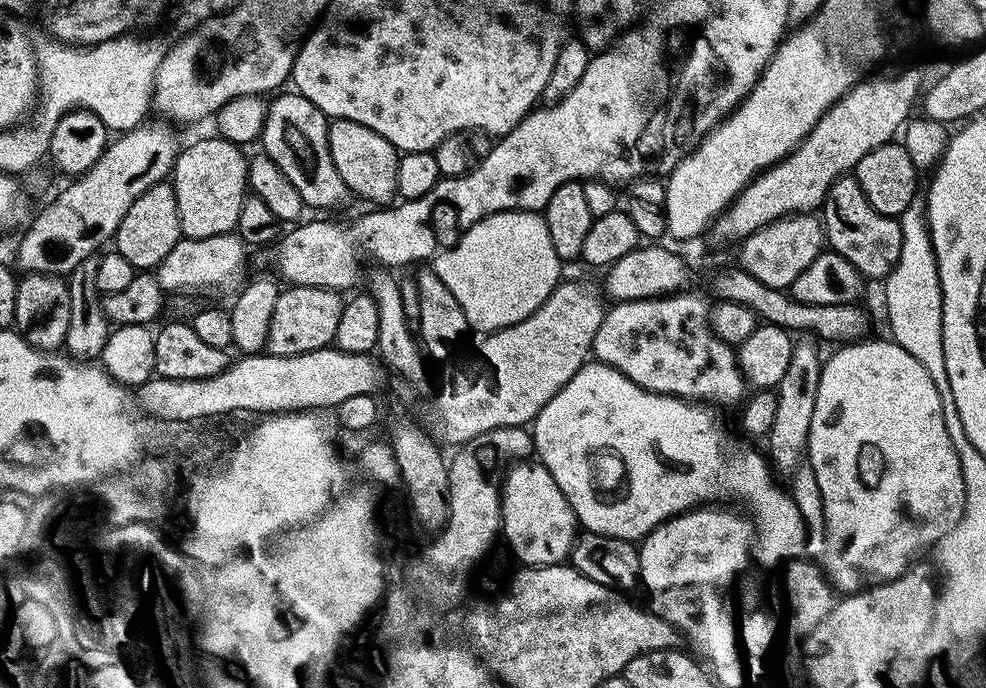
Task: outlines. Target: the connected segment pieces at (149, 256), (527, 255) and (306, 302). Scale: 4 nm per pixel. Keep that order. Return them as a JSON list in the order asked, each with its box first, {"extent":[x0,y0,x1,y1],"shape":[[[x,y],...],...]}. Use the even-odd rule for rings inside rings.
[{"extent":[114,183,182,270],"shape":[[[171,183],[150,186],[146,194],[134,198],[134,206],[126,210],[126,218],[118,226],[114,237],[114,248],[137,270],[155,270],[174,246],[182,239],[178,202]]]},{"extent":[430,212,562,334],"shape":[[[499,212],[482,218],[464,230],[453,248],[437,252],[430,267],[454,294],[469,327],[482,334],[524,321],[562,280],[562,261],[540,212]]]},{"extent":[266,286,345,356],"shape":[[[288,286],[274,302],[274,314],[270,314],[270,334],[266,352],[269,356],[293,356],[310,350],[327,348],[336,339],[338,318],[342,318],[345,301],[341,293],[331,288]]]}]

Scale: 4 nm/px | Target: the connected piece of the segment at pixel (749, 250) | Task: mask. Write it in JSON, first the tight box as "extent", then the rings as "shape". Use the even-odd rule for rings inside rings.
{"extent":[739,214,826,290],"shape":[[[812,214],[783,216],[781,220],[759,228],[754,234],[747,236],[739,247],[739,267],[766,286],[781,290],[791,289],[794,278],[798,278],[798,274],[802,274],[820,256],[826,244],[824,225],[814,217]]]}

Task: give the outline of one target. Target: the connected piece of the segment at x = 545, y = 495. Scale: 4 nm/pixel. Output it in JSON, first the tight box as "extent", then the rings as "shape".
{"extent":[502,462,578,568],"shape":[[[516,462],[511,465],[508,478],[502,482],[502,534],[507,540],[512,552],[524,566],[537,568],[538,566],[550,566],[551,564],[563,564],[571,557],[578,539],[578,521],[576,511],[570,506],[566,494],[554,482],[550,470],[539,462]]]}

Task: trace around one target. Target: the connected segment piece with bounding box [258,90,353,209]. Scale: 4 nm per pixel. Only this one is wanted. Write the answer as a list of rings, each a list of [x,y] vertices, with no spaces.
[[[295,90],[281,91],[276,98],[267,105],[265,122],[258,137],[258,144],[264,147],[261,148],[263,155],[269,156],[274,166],[290,178],[294,190],[302,194],[302,202],[309,209],[342,207],[347,200],[353,199],[353,194],[346,182],[342,182],[342,174],[338,174],[328,149],[329,117]]]

